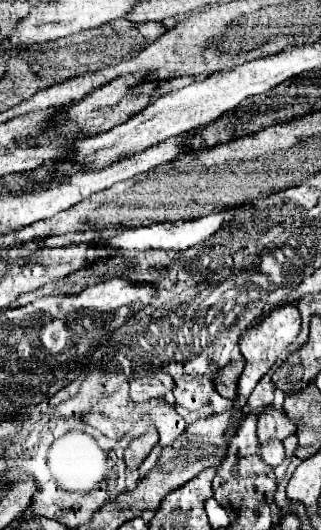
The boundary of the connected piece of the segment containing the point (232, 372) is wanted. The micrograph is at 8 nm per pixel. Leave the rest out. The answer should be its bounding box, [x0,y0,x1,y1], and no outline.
[214,360,246,400]

